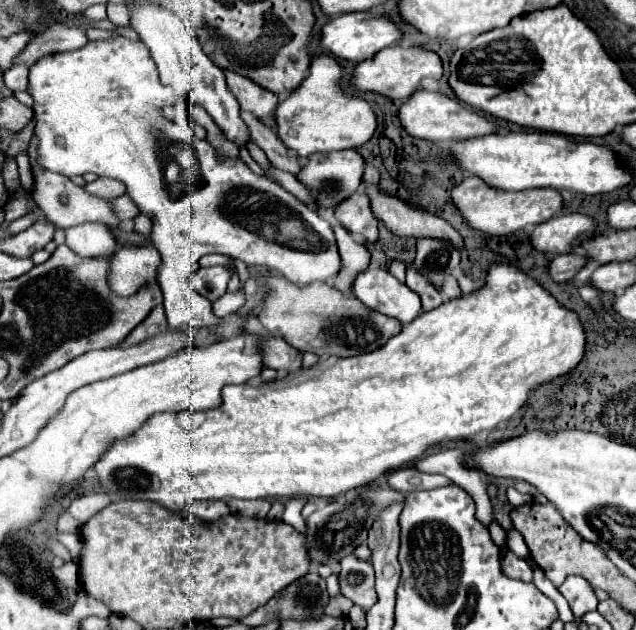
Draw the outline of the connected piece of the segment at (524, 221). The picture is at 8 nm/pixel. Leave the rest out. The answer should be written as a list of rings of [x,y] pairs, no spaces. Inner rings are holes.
[[[476,175],[466,177],[458,187],[454,187],[452,201],[462,211],[470,227],[490,235],[510,235],[530,225],[544,223],[564,211],[564,197],[556,189],[528,189],[520,193],[500,191],[500,189],[488,187],[488,183],[484,183],[482,179],[476,179]]]

